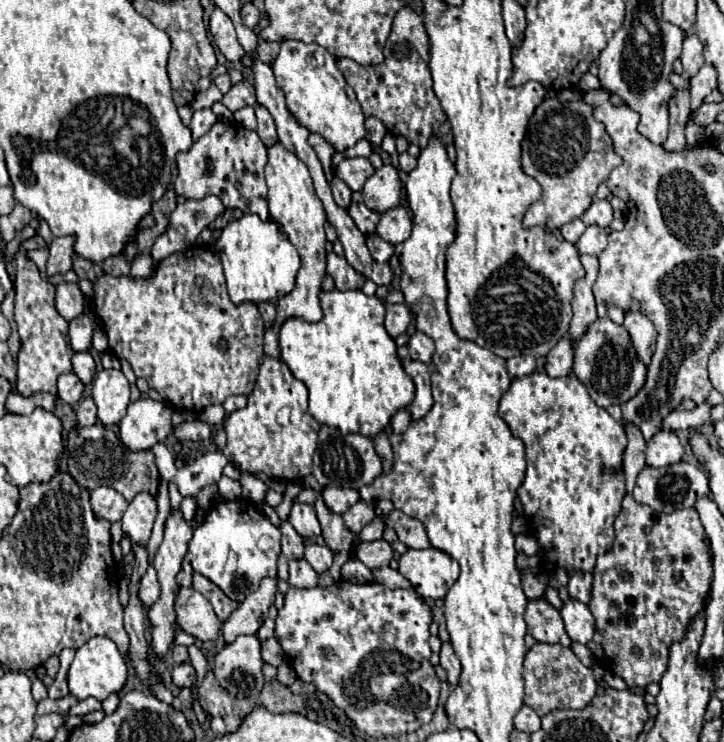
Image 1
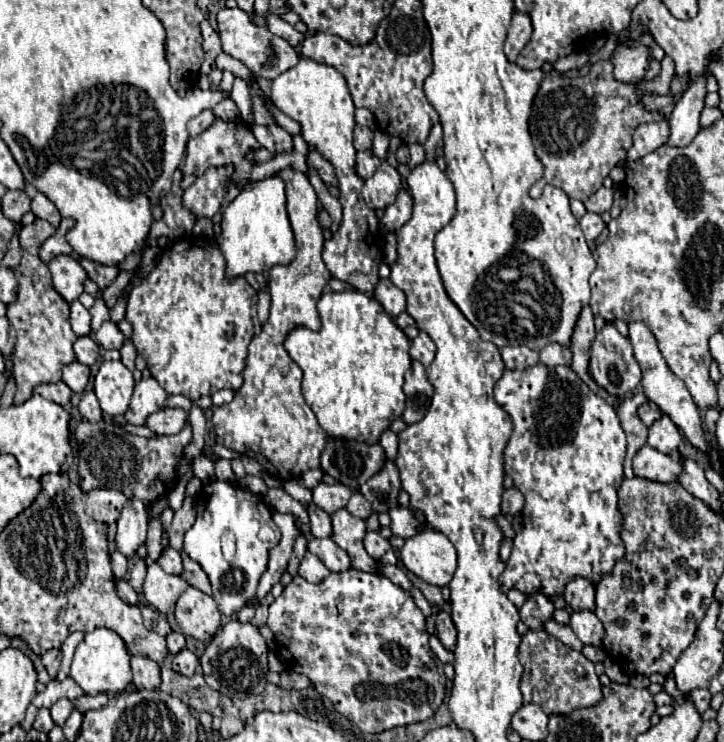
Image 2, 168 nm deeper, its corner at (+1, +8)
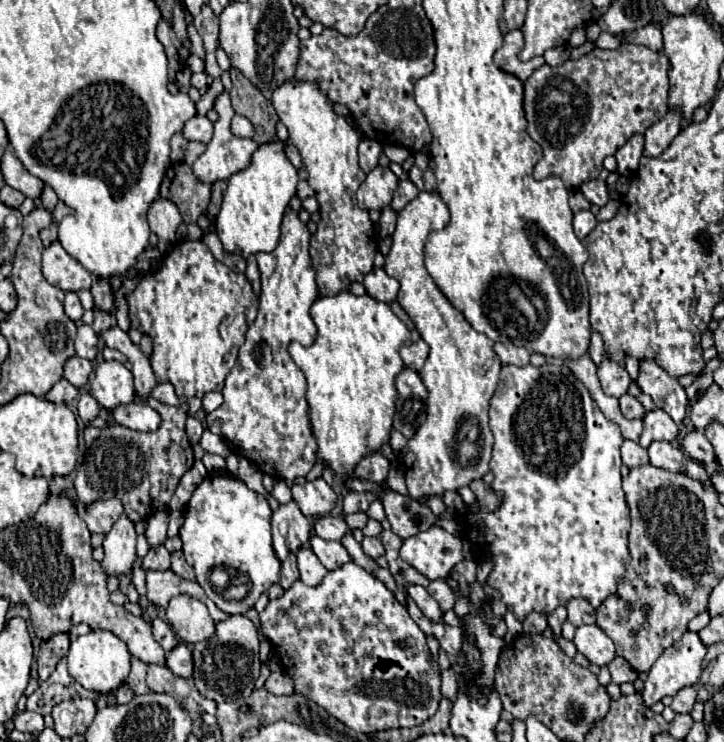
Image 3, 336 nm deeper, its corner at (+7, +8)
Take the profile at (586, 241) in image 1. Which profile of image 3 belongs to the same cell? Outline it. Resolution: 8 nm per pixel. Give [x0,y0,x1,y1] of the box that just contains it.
[574,210,598,240]

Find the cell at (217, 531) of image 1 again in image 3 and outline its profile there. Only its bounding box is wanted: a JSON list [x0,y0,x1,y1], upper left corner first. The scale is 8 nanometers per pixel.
[180,472,282,614]

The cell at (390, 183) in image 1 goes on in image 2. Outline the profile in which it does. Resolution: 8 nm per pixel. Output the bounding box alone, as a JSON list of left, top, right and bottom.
[362,160,402,210]

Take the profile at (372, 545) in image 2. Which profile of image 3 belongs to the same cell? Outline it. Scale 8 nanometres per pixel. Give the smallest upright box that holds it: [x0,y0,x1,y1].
[362,538,384,558]

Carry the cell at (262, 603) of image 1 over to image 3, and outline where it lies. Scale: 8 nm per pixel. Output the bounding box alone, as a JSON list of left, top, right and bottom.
[272,500,312,560]

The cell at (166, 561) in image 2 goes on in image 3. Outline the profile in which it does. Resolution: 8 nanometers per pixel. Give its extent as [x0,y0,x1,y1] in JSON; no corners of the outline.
[142,544,170,570]

